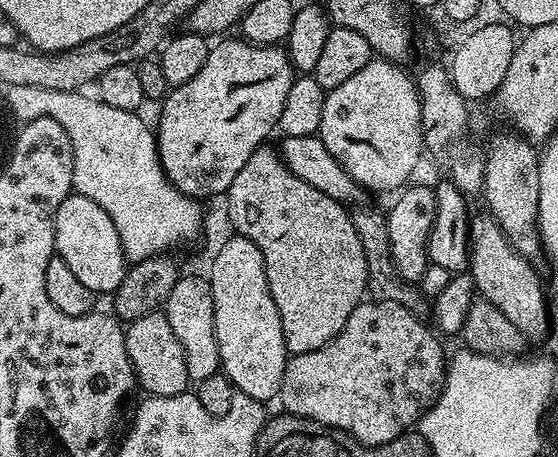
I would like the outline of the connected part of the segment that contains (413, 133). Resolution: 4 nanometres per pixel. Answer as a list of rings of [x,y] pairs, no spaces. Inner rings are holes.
[[[375,57],[356,76],[344,80],[340,88],[332,88],[324,100],[324,116],[320,120],[317,137],[321,138],[324,148],[332,152],[342,167],[367,191],[394,190],[398,192],[411,181],[418,161],[424,158],[422,145],[422,105],[418,95],[418,84],[402,71],[403,67],[385,58]]]

